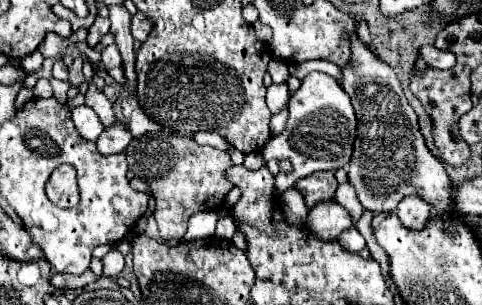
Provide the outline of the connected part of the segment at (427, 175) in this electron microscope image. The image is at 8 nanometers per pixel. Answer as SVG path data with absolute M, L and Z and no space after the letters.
M353 36L353 42L355 42L353 44L353 64L349 64L349 68L343 68L343 80L341 80L343 90L351 96L351 102L357 114L357 138L353 144L353 160L347 170L349 184L355 186L359 202L363 204L365 210L395 212L401 198L409 194L419 194L431 202L437 216L445 216L449 212L447 198L449 198L451 180L443 164L427 150L423 136L419 132L419 126L417 126L417 114L409 106L395 72L383 60L379 60L357 36Z

